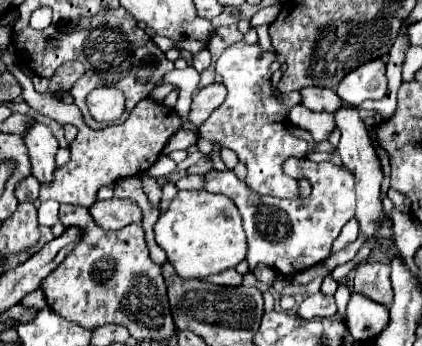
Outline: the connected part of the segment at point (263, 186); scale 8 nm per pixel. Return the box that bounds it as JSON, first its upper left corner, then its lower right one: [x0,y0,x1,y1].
[199,40,307,198]

